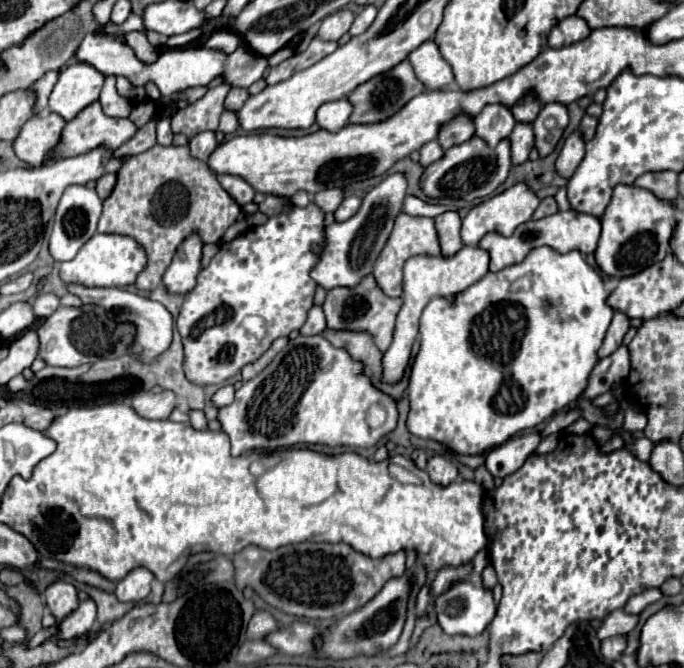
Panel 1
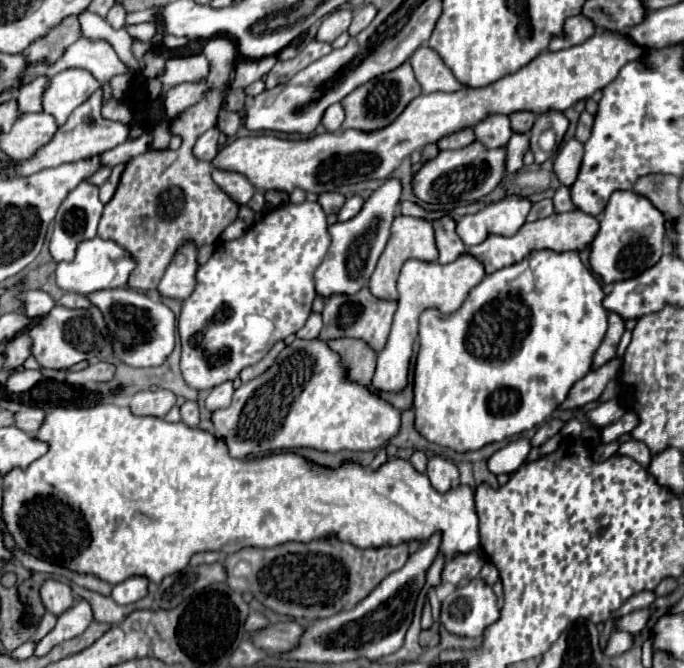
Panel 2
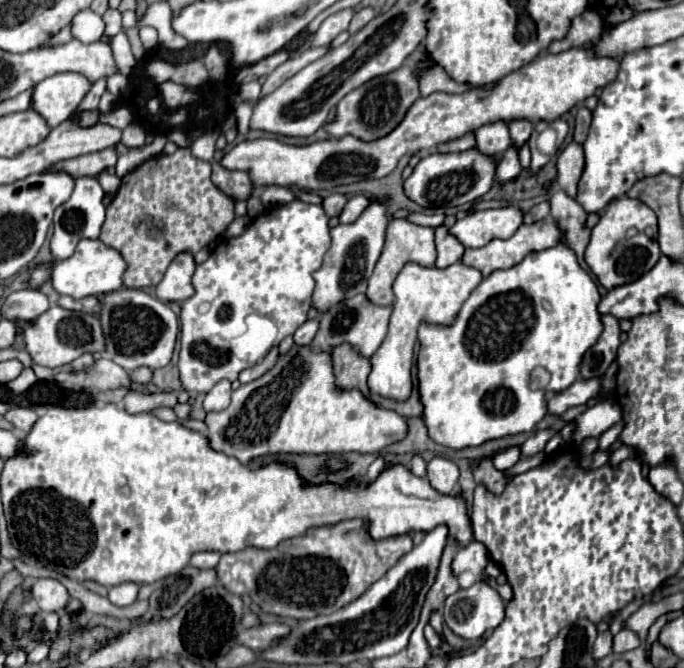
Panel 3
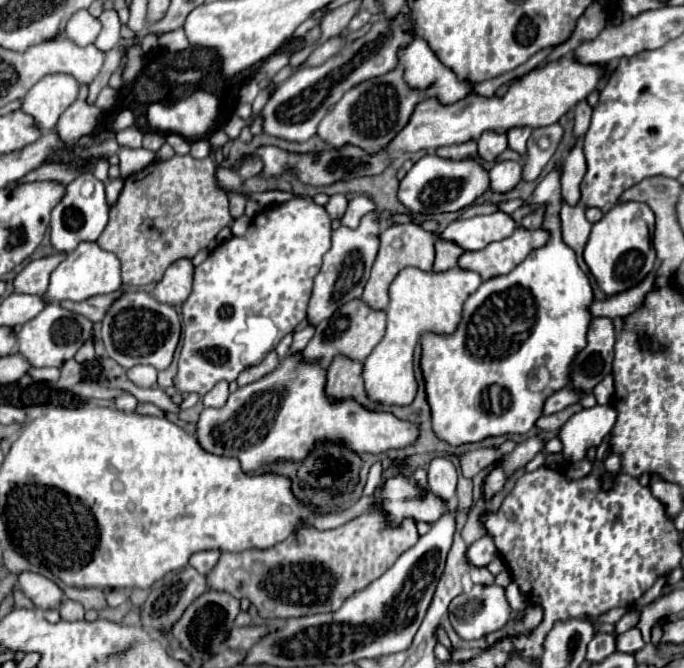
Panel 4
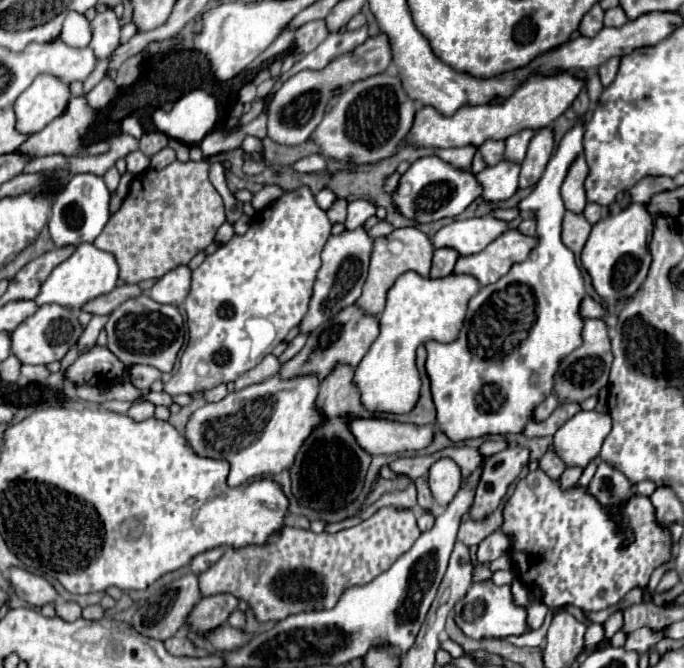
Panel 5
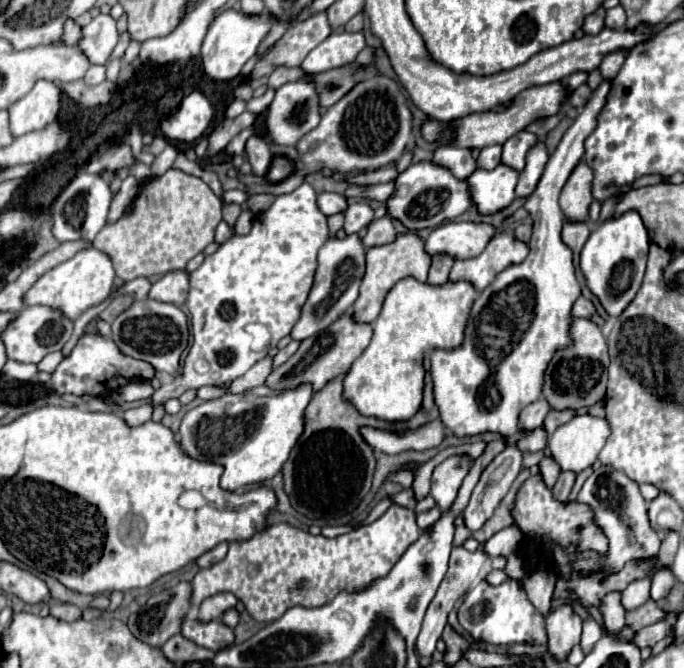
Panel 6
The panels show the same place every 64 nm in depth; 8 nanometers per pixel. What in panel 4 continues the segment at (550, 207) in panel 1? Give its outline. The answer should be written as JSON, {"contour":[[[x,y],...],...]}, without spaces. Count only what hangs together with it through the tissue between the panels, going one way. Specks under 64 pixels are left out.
{"contour":[[[542,206],[542,208],[536,208],[534,212],[530,212],[528,216],[524,216],[524,220],[522,220],[520,224],[522,224],[524,228],[528,228],[528,230],[530,230],[530,228],[532,228],[532,230],[534,230],[534,228],[540,228],[544,216],[546,216],[546,208]]]}

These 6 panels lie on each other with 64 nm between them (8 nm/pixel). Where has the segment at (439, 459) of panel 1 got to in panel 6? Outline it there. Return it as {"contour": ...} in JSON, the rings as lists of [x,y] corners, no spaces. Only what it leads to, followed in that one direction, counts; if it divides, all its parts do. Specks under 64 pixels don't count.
{"contour":[[[450,456],[434,468],[430,494],[442,512],[446,512],[452,506],[458,494],[458,488],[464,476],[468,474],[470,466],[472,466],[472,460],[468,456]]]}

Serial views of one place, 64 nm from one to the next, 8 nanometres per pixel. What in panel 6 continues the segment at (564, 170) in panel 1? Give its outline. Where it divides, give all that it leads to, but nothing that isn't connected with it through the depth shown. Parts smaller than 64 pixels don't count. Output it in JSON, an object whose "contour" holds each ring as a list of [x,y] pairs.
{"contour":[[[580,160],[580,164],[576,164],[560,194],[560,208],[566,218],[588,220],[588,206],[592,202],[590,182],[592,182],[592,168],[584,160]]]}

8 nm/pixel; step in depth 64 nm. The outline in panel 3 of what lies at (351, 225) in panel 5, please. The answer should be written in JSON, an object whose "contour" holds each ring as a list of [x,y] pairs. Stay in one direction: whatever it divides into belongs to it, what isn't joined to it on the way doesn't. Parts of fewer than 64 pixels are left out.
{"contour":[[[352,196],[352,198],[348,200],[348,204],[344,206],[342,214],[340,214],[340,222],[342,222],[342,224],[354,222],[354,220],[364,212],[364,208],[366,208],[368,204],[370,204],[370,200],[368,200],[366,196]]]}

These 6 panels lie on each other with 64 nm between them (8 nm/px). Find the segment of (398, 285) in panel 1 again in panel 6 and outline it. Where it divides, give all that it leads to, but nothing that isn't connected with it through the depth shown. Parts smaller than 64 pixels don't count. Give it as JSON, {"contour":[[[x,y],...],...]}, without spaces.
{"contour":[[[402,232],[396,236],[396,240],[392,244],[384,244],[380,248],[370,248],[366,252],[366,274],[360,286],[360,296],[354,304],[354,318],[360,322],[374,322],[376,316],[382,310],[384,304],[384,296],[388,294],[388,290],[406,276],[414,276],[420,282],[426,282],[428,276],[428,268],[430,268],[430,256],[428,252],[424,252],[424,240],[416,234],[416,232]]]}

